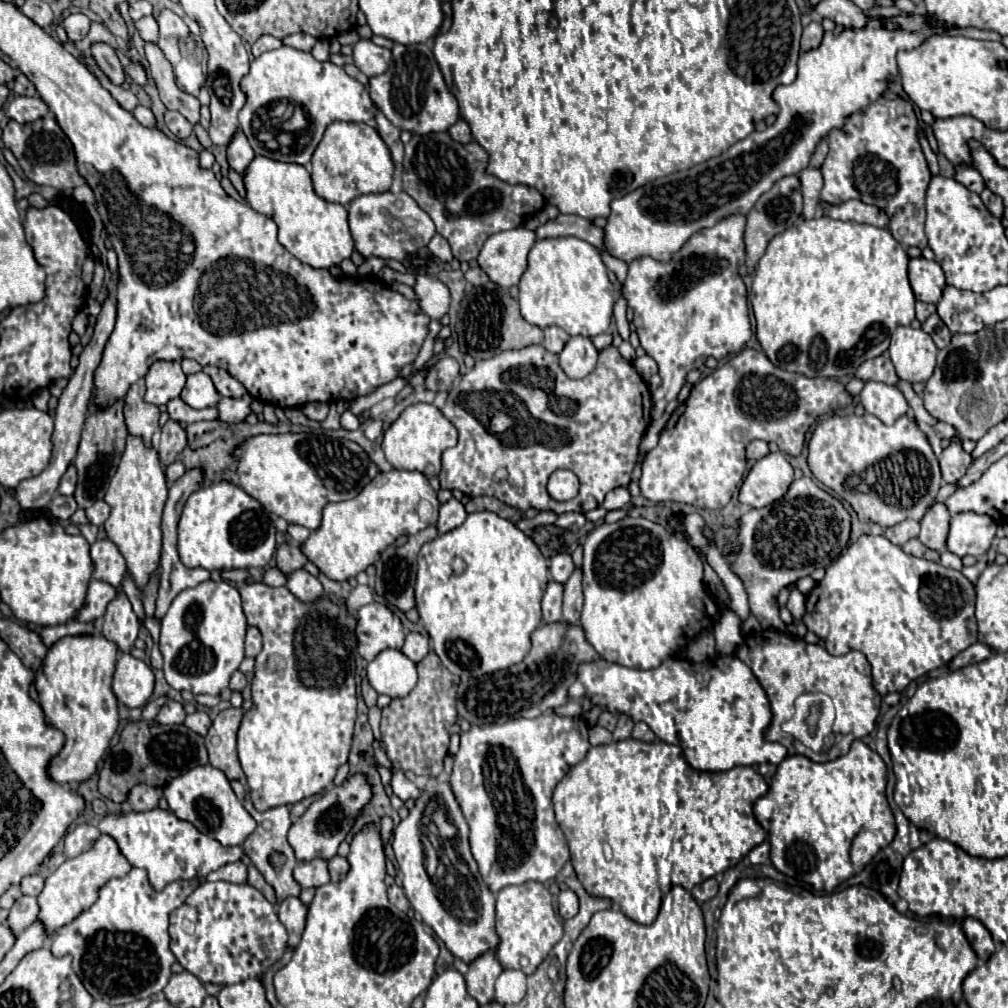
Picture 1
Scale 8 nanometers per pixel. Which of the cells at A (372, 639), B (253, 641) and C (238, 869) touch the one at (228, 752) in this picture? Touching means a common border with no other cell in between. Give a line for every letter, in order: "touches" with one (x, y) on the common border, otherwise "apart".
A: apart
B: apart
C: apart

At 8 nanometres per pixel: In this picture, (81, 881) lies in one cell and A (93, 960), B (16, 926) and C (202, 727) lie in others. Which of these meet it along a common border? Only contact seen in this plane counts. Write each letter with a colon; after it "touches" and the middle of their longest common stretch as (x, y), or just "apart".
A: touches (94, 903)
B: touches (38, 908)
C: apart

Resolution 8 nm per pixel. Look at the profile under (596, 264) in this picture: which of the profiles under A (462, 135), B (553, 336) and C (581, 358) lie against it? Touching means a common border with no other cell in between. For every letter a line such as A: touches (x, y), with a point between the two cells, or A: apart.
A: apart
B: touches (559, 327)
C: touches (582, 335)

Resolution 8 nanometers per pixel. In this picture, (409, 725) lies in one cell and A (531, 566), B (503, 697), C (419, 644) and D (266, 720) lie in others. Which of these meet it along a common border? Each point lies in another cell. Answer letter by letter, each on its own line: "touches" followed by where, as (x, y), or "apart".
A: touches (444, 665)
B: touches (455, 699)
C: touches (425, 656)
D: apart

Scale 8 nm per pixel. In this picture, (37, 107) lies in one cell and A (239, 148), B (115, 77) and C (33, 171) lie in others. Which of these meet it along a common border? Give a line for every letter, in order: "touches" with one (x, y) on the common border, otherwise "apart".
A: apart
B: apart
C: touches (30, 121)

